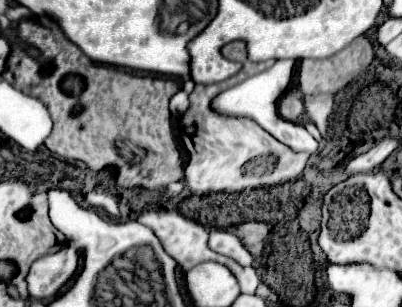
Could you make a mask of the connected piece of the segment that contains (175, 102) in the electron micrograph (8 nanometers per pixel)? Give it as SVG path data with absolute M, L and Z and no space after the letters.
M181 89L171 98L169 109L171 114L179 120L188 109L189 104L188 94Z

